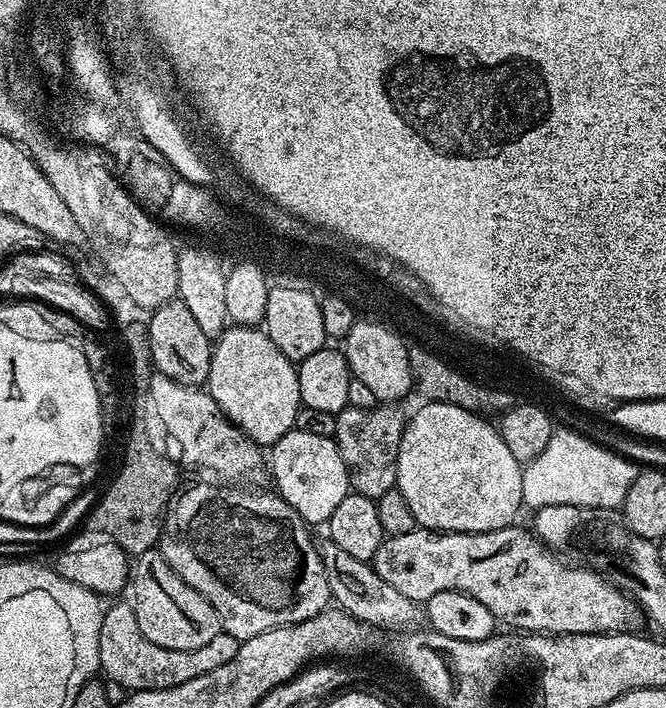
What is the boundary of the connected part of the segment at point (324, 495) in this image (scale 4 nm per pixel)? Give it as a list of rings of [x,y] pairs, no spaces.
[[[293,428],[282,438],[278,438],[276,444],[271,445],[270,464],[271,460],[272,480],[276,483],[273,485],[280,497],[290,506],[294,506],[294,510],[298,510],[298,514],[309,526],[327,525],[330,514],[334,514],[334,509],[342,503],[342,498],[346,498],[350,491],[346,462],[342,462],[342,454],[338,450],[335,439],[322,438],[322,434],[306,434],[306,430]]]

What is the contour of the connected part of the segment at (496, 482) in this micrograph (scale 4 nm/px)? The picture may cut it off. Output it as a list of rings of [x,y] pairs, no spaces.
[[[424,402],[424,405],[416,413],[407,417],[402,442],[398,446],[398,474],[396,475],[396,487],[400,489],[402,498],[406,498],[406,503],[410,505],[410,511],[414,513],[417,525],[427,528],[434,532],[493,532],[499,528],[507,528],[513,523],[512,520],[519,514],[520,508],[524,504],[524,495],[522,494],[522,478],[524,470],[522,461],[514,458],[510,454],[506,442],[502,442],[499,431],[487,424],[483,415],[472,412],[469,409],[463,409],[462,406],[452,404],[443,404],[435,402]]]

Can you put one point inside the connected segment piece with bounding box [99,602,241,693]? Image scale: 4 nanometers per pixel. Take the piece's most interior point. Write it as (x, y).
(126, 656)

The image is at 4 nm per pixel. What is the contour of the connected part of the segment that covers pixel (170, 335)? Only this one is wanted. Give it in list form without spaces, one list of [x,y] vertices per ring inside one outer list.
[[[178,298],[171,300],[151,309],[149,316],[152,317],[147,317],[146,323],[149,330],[153,369],[159,375],[191,388],[207,385],[214,344],[198,327],[198,321],[195,320],[194,314],[190,314],[186,302]]]

